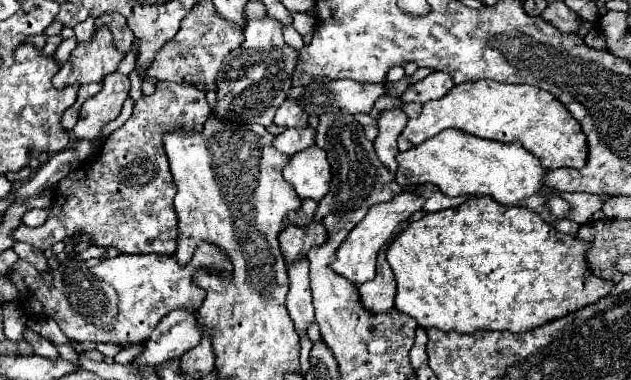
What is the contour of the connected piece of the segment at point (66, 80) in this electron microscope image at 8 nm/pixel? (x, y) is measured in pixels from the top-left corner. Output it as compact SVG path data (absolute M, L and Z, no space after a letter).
M109 27L95 29L95 37L87 45L77 45L69 61L61 65L59 73L53 77L53 85L63 89L73 83L95 83L101 81L107 73L117 71L119 61L125 53L119 53L113 45L113 35Z

